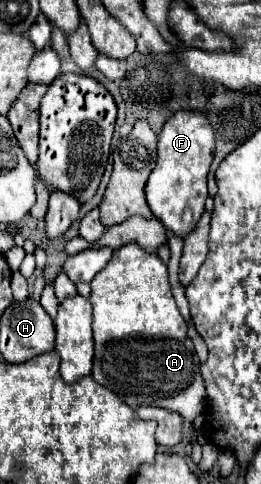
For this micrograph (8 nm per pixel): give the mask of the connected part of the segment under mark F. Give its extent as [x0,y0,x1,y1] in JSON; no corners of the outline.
[146,110,214,238]

